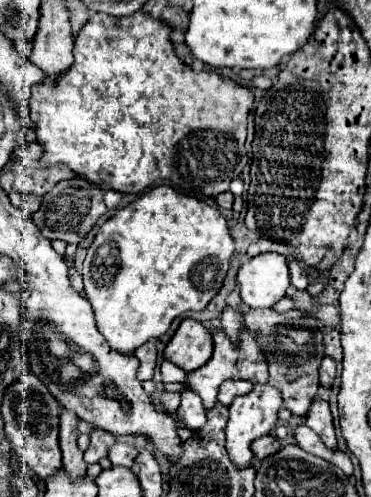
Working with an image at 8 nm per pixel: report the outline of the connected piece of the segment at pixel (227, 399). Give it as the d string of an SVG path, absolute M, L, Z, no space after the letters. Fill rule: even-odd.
M236 380L236 382L224 382L218 390L218 402L224 404L224 406L230 406L232 400L236 396L242 396L242 394L248 394L248 390L252 390L252 382L248 380Z

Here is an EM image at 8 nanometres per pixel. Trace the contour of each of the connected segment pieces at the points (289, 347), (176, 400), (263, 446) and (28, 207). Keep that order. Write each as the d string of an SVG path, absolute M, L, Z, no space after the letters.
M248 310L244 314L244 326L258 334L260 344L264 344L264 354L268 360L268 384L280 390L284 408L296 416L306 416L310 404L318 390L318 368L324 358L322 332L318 330L318 320L310 314L290 310L286 314L276 314L274 310Z
M164 392L162 394L162 404L164 404L166 412L174 414L178 410L178 404L180 404L180 394L178 392Z
M274 436L258 438L258 440L252 444L252 452L256 454L256 460L264 460L264 458L268 458L270 454L276 454L278 450L280 450L280 442L278 442Z
M10 194L10 200L12 200L12 204L16 206L16 208L20 208L22 212L28 212L30 216L40 208L40 204L42 204L42 198L38 198L38 196L32 196L32 194Z

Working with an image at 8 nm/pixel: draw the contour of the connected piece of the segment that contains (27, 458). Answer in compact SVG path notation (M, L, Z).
M24 372L24 376L6 390L2 416L6 424L6 436L12 440L12 448L36 472L40 480L48 480L62 470L62 454L58 448L60 406L32 372Z

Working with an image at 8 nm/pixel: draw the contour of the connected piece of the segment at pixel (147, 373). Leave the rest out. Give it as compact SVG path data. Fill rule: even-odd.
M146 342L144 346L140 346L140 350L136 350L134 354L140 360L140 370L138 370L138 378L144 380L152 380L154 376L154 368L156 368L156 346L154 342Z

